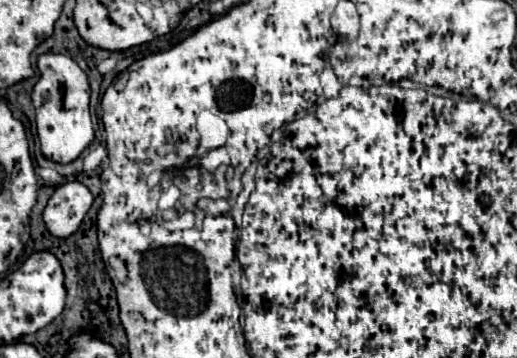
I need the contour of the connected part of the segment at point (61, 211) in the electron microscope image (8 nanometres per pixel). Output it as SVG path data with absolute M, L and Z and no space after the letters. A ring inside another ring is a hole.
M66 182L58 186L44 210L48 232L58 238L74 234L90 210L92 200L92 192L82 182Z

